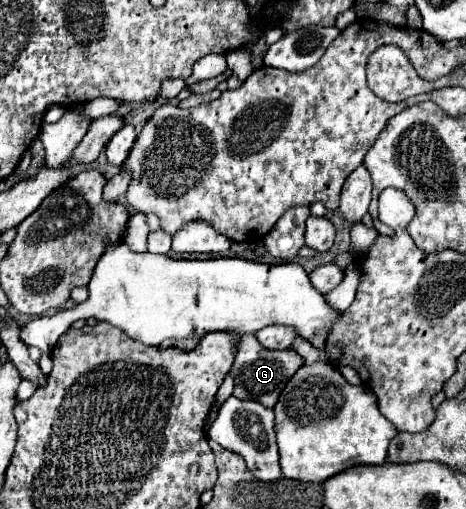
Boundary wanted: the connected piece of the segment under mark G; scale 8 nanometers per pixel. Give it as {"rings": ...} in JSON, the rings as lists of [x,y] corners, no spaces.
{"rings":[[[244,335],[238,343],[238,355],[234,359],[234,365],[230,369],[234,377],[234,397],[240,399],[252,399],[262,403],[264,407],[274,407],[286,381],[304,365],[302,357],[290,347],[284,351],[270,351],[260,345],[260,341],[254,335]]]}

